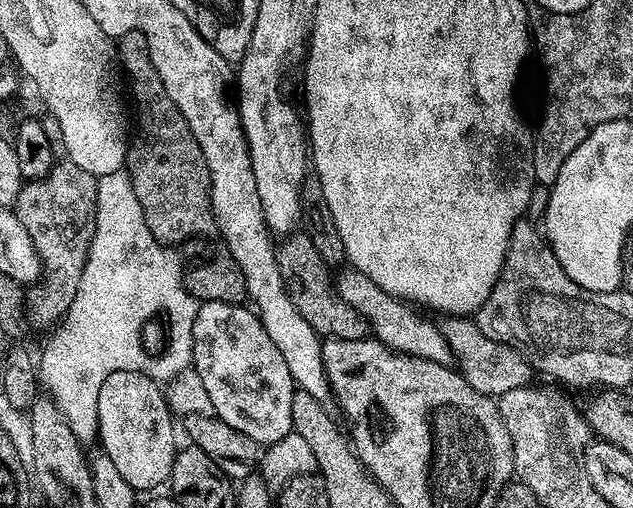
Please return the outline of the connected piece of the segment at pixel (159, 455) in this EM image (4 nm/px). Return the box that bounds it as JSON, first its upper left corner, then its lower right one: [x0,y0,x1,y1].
[98,370,176,492]

